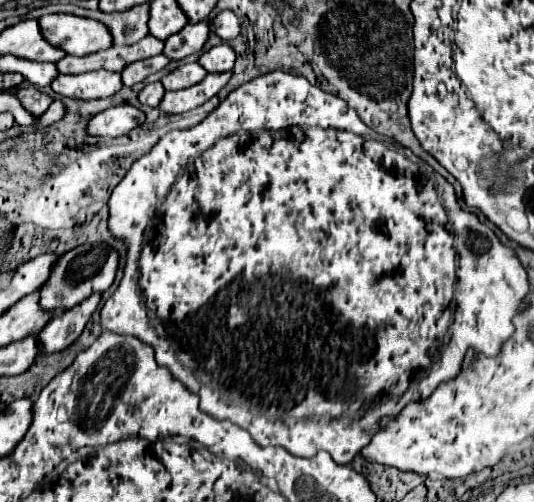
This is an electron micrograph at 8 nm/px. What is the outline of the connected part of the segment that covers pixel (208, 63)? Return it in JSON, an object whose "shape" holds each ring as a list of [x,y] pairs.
{"shape":[[[228,43],[216,45],[210,51],[206,51],[200,57],[200,65],[210,71],[210,73],[222,73],[222,71],[232,71],[236,61],[236,53]]]}

